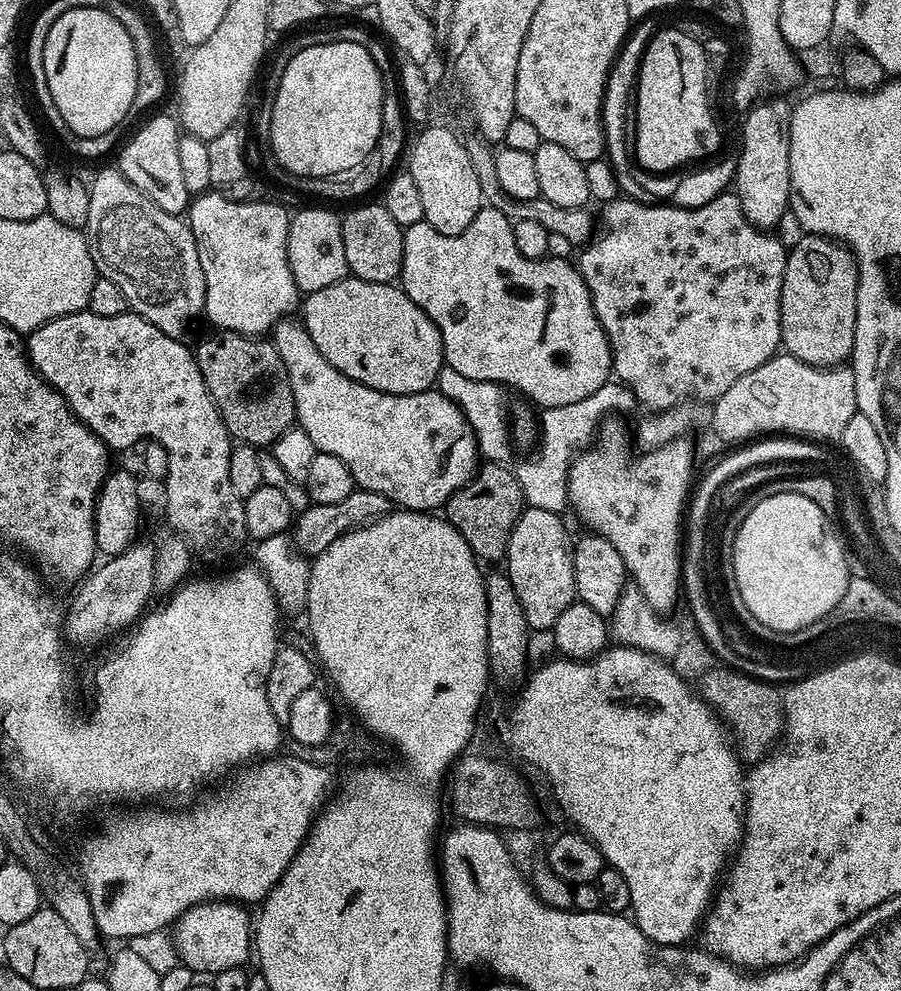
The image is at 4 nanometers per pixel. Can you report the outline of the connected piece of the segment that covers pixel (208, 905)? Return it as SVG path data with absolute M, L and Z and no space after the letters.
M208 900L186 910L170 932L179 963L195 974L241 967L254 948L254 920L248 912L245 905L231 900Z

